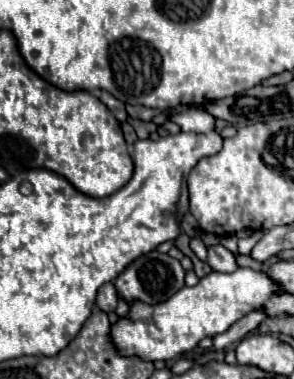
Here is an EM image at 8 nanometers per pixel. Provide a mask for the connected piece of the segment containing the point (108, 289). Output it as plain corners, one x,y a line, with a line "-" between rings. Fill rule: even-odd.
107,283
105,287
101,287
97,295
97,307
105,313
113,313
117,309
117,293
115,293
113,283

